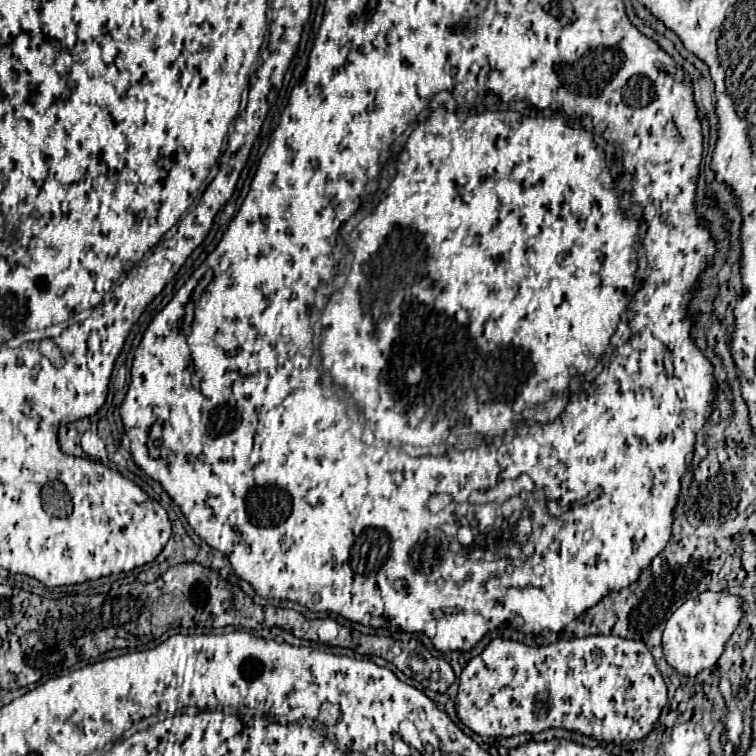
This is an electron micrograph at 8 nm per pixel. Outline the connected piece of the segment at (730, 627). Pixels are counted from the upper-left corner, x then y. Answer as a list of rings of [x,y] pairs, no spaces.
[[[702,592],[698,598],[686,600],[668,620],[662,648],[668,664],[686,676],[696,676],[700,670],[718,662],[724,652],[724,644],[738,628],[744,616],[744,598],[728,592]]]

